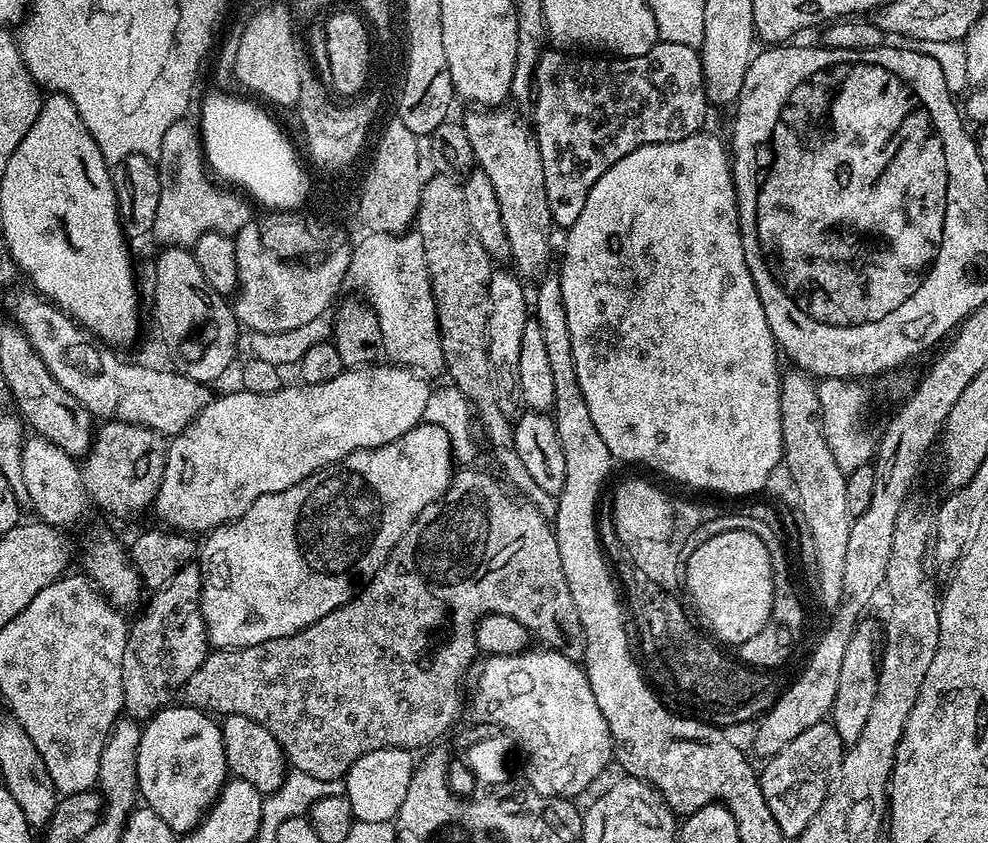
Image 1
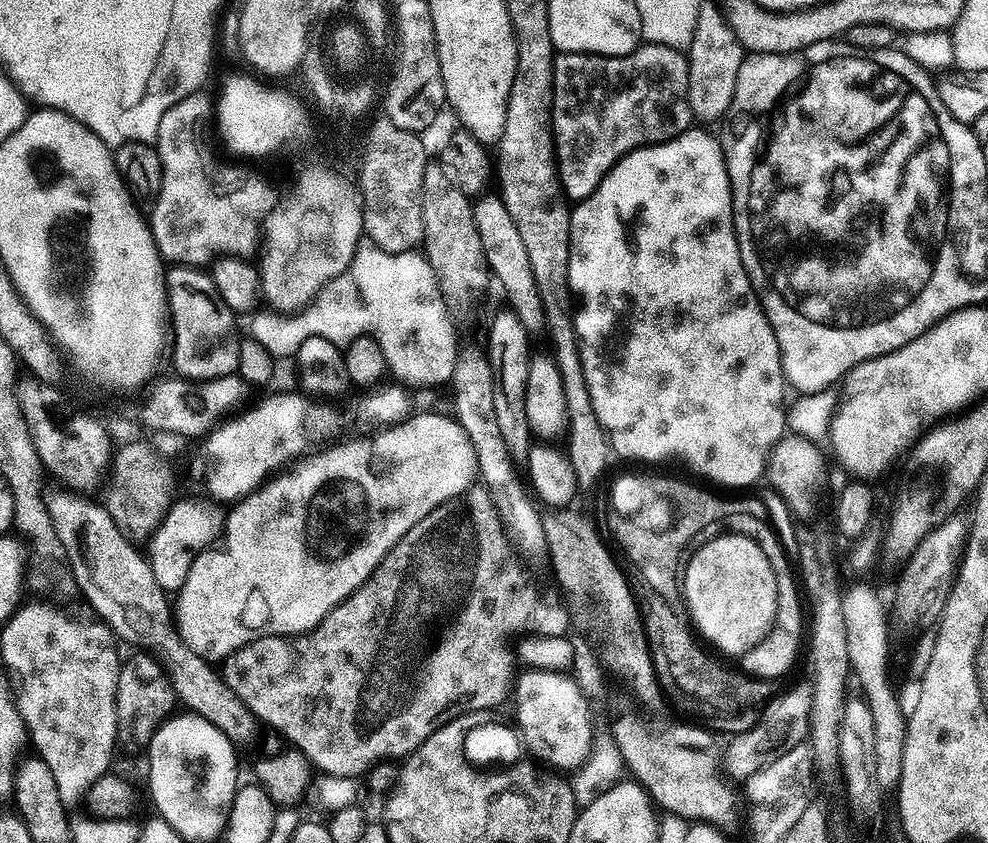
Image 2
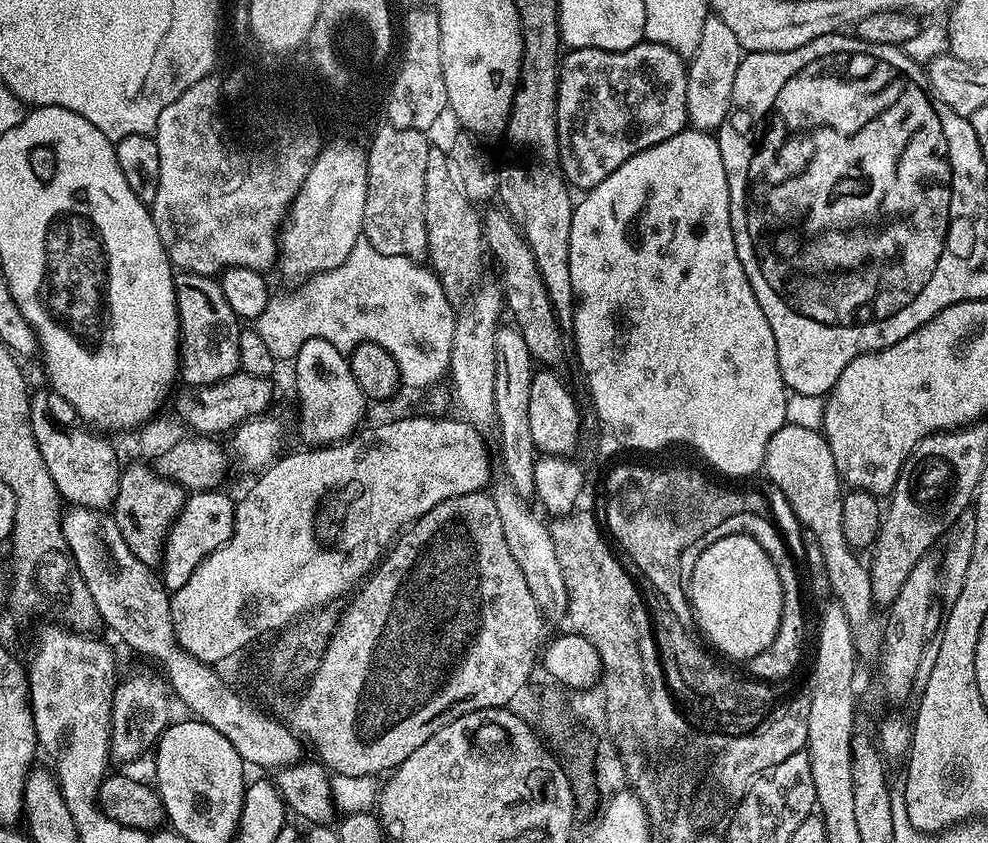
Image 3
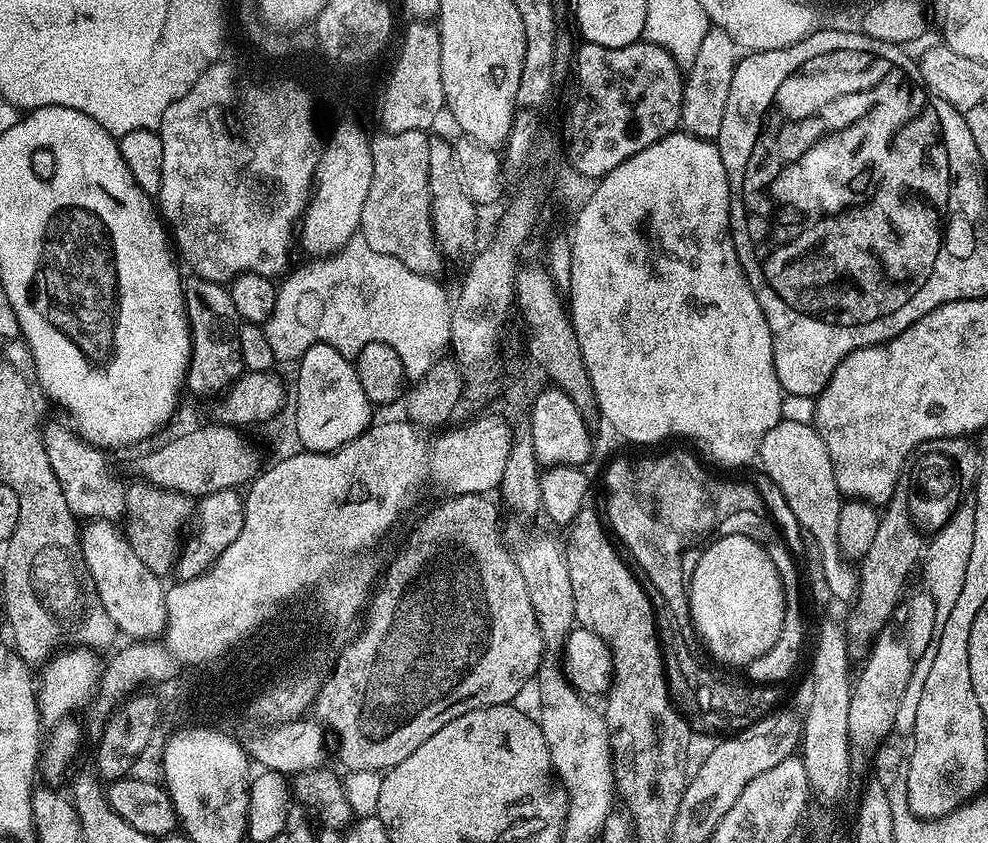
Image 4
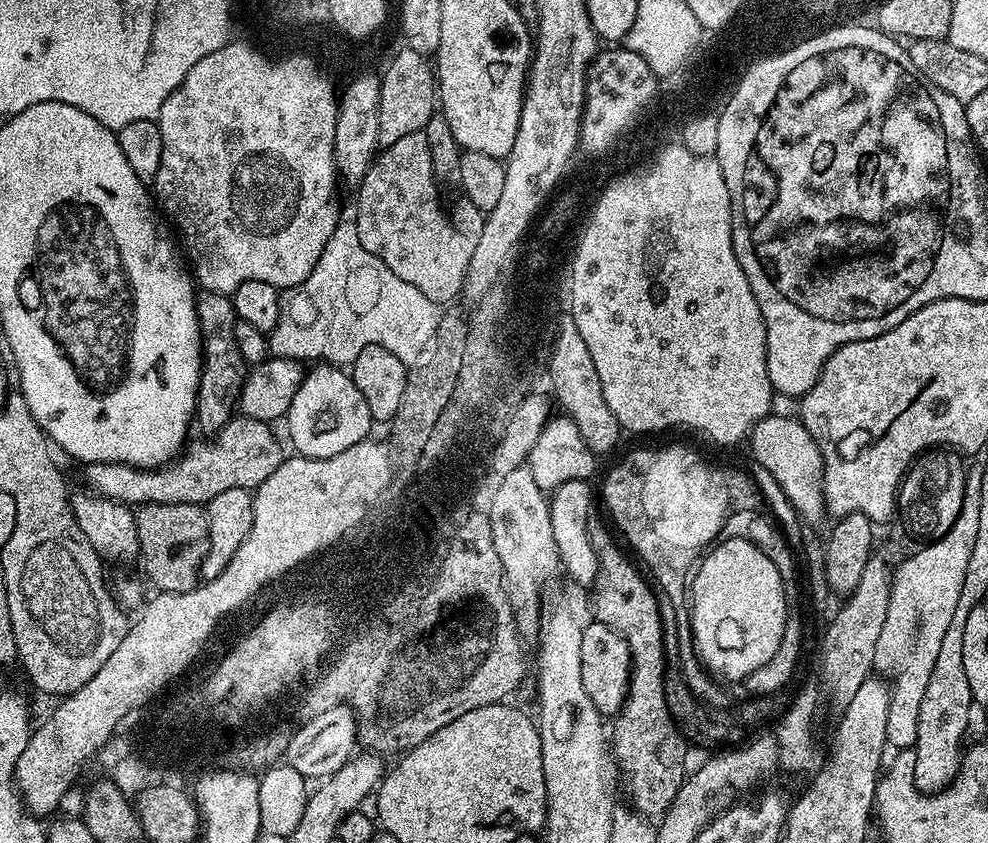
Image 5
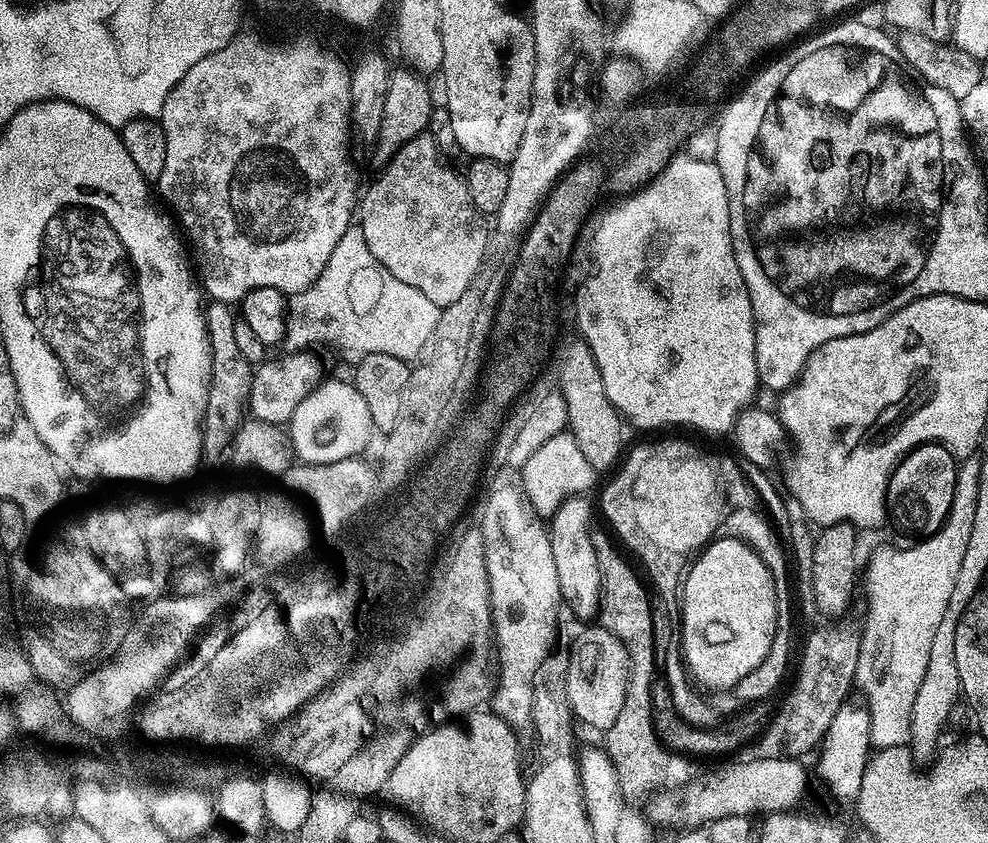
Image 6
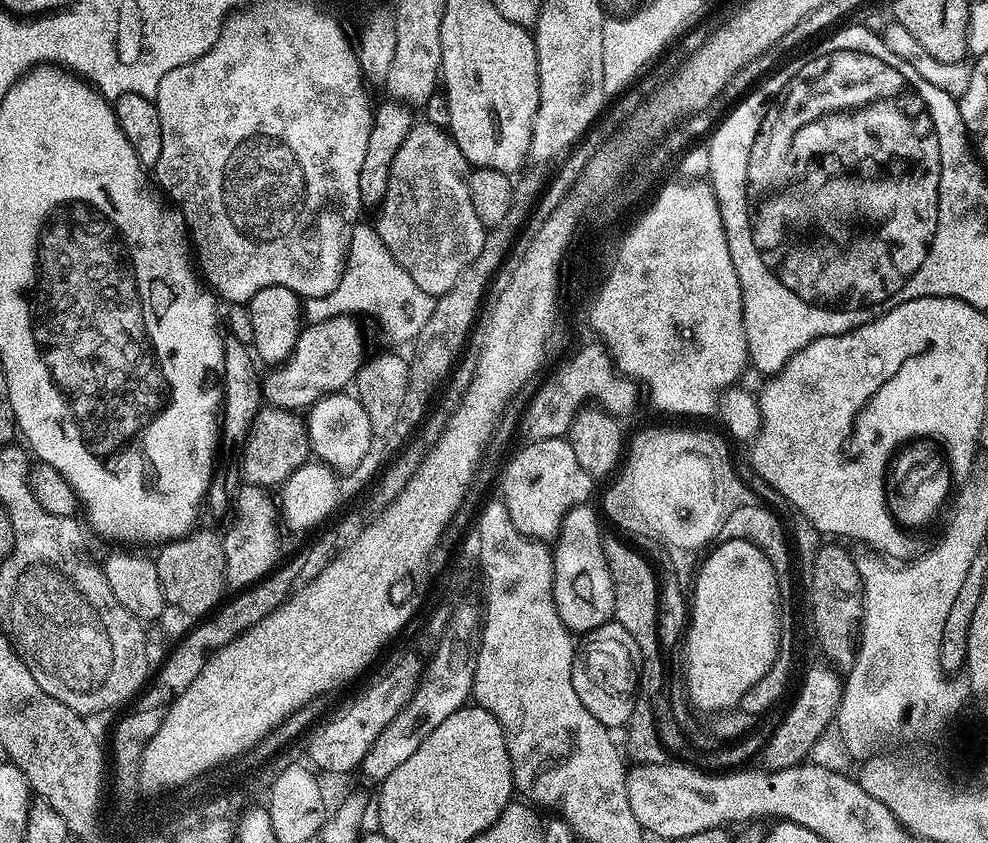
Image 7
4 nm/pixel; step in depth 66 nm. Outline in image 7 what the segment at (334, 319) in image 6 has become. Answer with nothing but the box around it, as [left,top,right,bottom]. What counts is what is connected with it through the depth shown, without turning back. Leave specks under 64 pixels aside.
[302,223,436,341]

